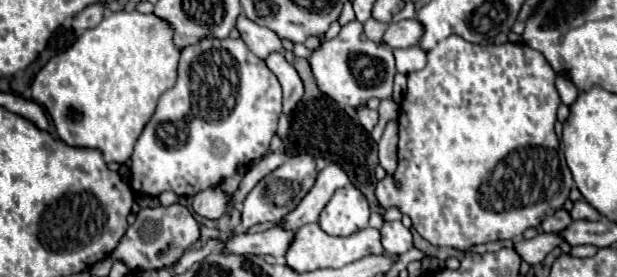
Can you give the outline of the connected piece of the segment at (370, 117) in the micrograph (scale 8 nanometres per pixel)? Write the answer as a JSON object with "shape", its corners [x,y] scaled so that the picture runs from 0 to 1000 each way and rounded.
{"shape":[[[583,375],[583,383],[577,383],[577,412],[580,412],[583,448],[587,448],[596,477],[603,477],[606,448],[613,440],[613,404],[609,404],[609,397],[600,397],[593,375]]]}

